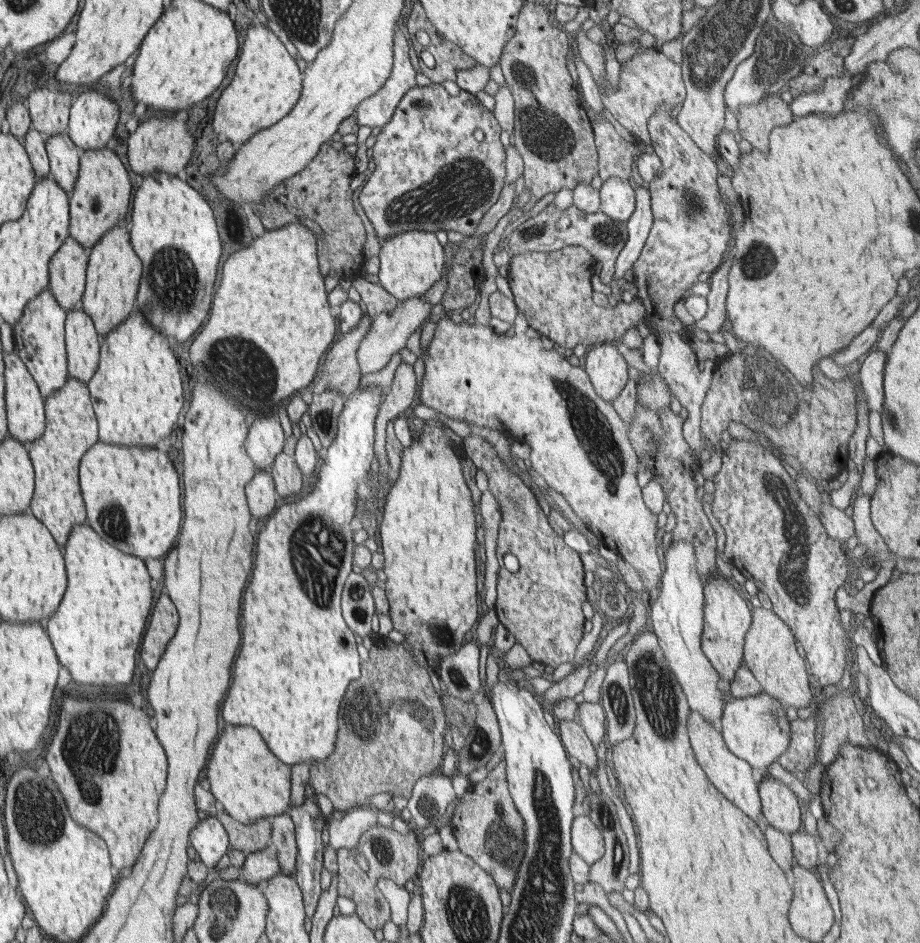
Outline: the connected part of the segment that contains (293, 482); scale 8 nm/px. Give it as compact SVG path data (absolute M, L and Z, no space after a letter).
M280 453L276 456L270 474L273 478L276 492L280 498L298 494L303 486L304 478L294 462L294 457L286 453Z

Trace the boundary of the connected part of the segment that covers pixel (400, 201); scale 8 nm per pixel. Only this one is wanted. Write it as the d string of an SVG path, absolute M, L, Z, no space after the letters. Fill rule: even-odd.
M434 82L428 86L416 86L406 91L406 94L395 108L390 123L387 123L377 135L377 141L372 148L372 158L375 160L376 168L359 194L360 204L364 208L366 216L372 222L380 244L386 237L392 237L395 234L405 233L406 231L428 231L435 233L437 230L455 230L465 236L475 234L480 221L496 204L502 187L505 185L505 147L500 141L502 130L500 130L498 123L493 112L484 107L476 95L470 94L465 90L461 90L457 96L452 96L444 89L442 84Z

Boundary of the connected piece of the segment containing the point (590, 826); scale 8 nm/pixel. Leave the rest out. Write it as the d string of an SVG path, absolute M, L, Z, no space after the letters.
M578 814L570 830L573 851L590 866L605 854L605 841L589 816Z

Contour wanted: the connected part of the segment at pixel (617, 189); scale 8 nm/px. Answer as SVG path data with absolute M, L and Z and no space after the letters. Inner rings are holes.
M608 177L599 190L600 210L616 221L627 221L636 206L635 188L631 180Z

